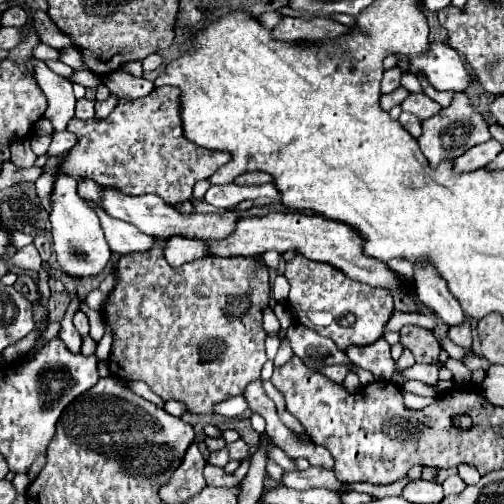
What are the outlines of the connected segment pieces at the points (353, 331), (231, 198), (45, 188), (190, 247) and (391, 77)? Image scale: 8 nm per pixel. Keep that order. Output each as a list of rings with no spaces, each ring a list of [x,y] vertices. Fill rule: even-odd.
[[[296,254],[294,260],[286,262],[284,276],[290,282],[288,304],[292,308],[294,320],[318,332],[320,336],[332,338],[340,350],[346,350],[348,346],[366,346],[376,342],[382,336],[384,324],[394,312],[390,290],[372,288],[368,284],[350,280],[344,272],[338,272],[338,268],[334,268],[332,264],[314,262],[302,254]],[[320,314],[328,314],[328,324],[322,326],[312,320],[312,316]]]
[[[226,184],[226,186],[210,186],[204,200],[216,208],[234,208],[242,200],[280,200],[280,192],[274,184],[262,184],[262,186],[238,186],[238,184]]]
[[[44,174],[40,180],[36,180],[36,192],[38,192],[38,196],[42,198],[42,204],[46,206],[46,210],[50,208],[50,192],[52,192],[52,178],[50,178],[52,174]]]
[[[172,236],[166,242],[164,254],[166,254],[168,264],[176,268],[176,266],[182,266],[190,260],[208,256],[208,248],[206,248],[206,244],[200,244],[200,240],[186,240],[186,238],[180,238],[180,236],[178,238]]]
[[[392,68],[392,70],[386,70],[384,72],[384,80],[382,80],[382,94],[388,94],[392,90],[396,90],[400,86],[400,70],[398,68]]]

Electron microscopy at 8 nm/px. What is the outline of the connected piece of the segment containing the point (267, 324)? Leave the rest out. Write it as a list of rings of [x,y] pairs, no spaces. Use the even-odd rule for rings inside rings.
[[[271,307],[266,308],[264,311],[263,328],[267,334],[278,333],[281,329],[280,323]]]

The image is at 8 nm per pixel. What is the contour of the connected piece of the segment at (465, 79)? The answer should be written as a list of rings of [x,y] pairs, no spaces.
[[[440,42],[430,44],[430,52],[426,56],[412,56],[410,58],[410,72],[426,72],[428,82],[436,90],[450,90],[450,92],[466,92],[468,86],[474,82],[474,76],[466,68],[466,62],[460,54]]]

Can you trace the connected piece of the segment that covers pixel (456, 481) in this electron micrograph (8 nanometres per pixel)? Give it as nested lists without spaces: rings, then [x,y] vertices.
[[[450,476],[450,478],[446,478],[442,486],[444,486],[444,494],[446,494],[446,496],[448,496],[448,494],[460,494],[460,492],[466,488],[466,484],[462,482],[460,476]]]

